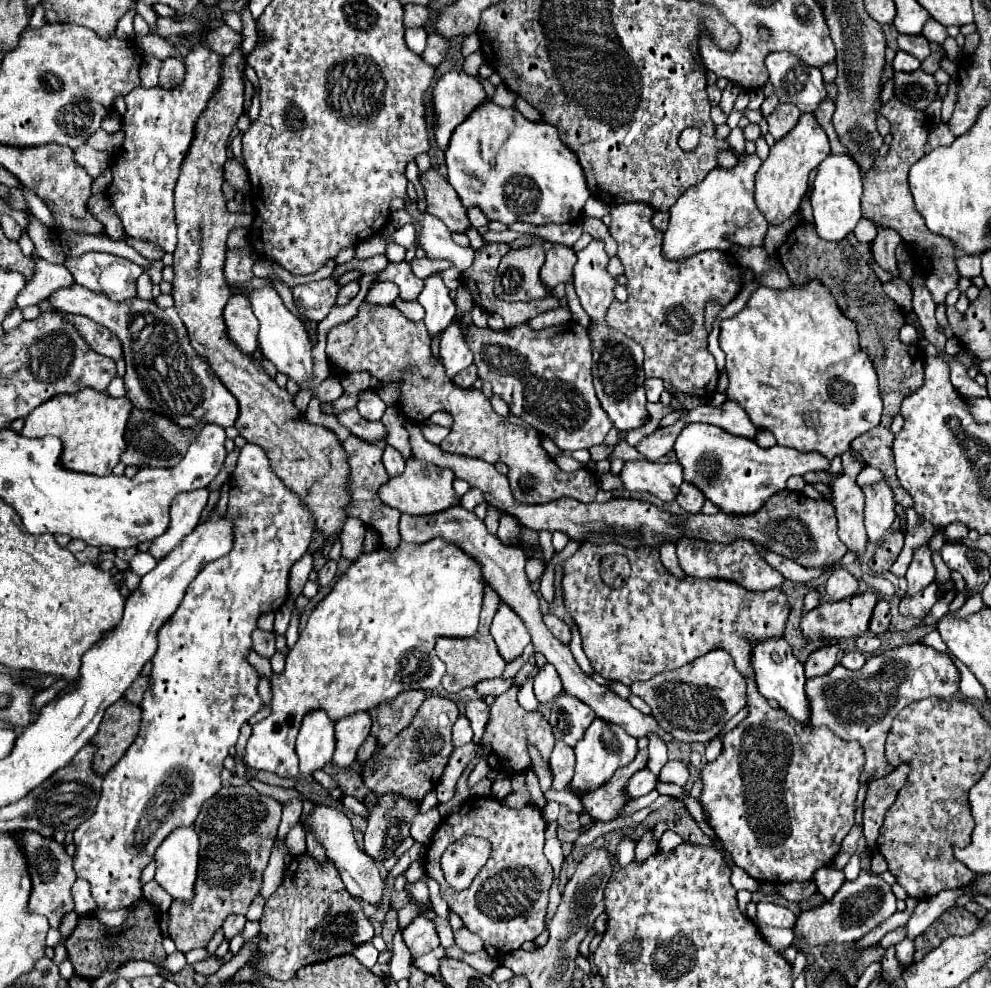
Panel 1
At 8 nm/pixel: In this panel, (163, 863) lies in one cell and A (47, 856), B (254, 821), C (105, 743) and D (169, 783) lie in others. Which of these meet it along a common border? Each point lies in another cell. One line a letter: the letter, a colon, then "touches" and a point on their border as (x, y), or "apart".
A: apart
B: touches (197, 869)
C: apart
D: touches (168, 835)

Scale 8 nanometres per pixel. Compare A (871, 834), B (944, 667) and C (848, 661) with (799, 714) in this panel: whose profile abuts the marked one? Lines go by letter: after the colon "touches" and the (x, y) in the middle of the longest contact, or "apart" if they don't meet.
A: apart
B: touches (809, 702)
C: apart

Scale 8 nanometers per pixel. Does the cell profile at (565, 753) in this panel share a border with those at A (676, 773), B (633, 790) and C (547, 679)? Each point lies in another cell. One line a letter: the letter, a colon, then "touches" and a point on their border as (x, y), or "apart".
A: apart
B: apart
C: apart

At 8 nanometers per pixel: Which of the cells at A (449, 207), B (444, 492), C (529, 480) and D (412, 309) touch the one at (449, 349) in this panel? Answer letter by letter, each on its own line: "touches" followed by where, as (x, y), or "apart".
A: apart
B: apart
C: touches (443, 370)
D: apart

